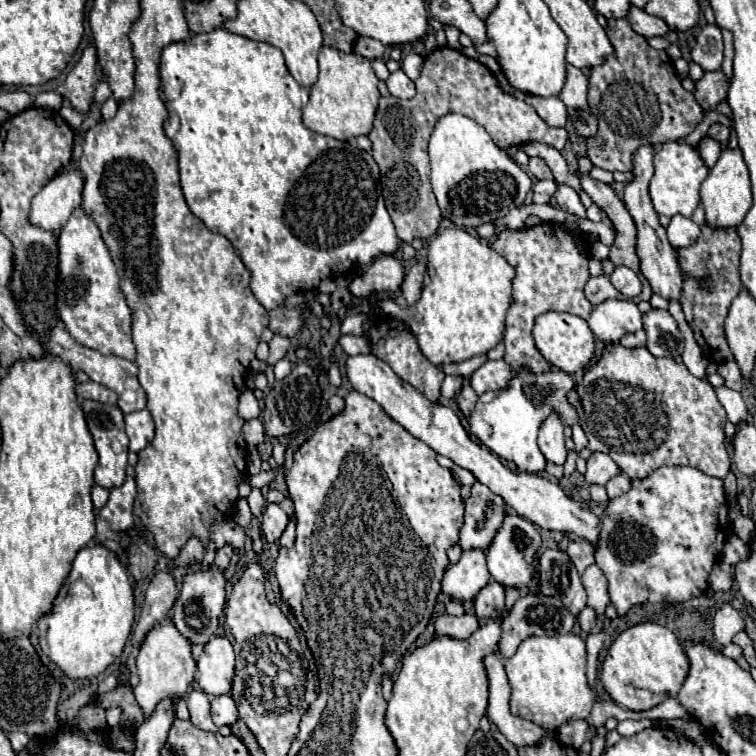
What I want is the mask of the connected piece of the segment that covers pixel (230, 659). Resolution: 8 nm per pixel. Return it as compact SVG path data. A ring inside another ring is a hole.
M214 637L204 647L198 659L198 685L210 695L218 697L230 693L234 679L234 649L226 637Z

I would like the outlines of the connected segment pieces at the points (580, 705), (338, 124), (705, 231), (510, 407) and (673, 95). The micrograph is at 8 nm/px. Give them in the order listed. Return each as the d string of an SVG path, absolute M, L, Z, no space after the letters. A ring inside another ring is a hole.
M574 633L522 641L516 655L506 659L506 673L512 685L512 713L538 727L556 731L564 723L588 719L596 703L596 689L586 679L586 643Z
M322 47L318 55L320 75L316 85L310 87L310 101L304 107L304 125L320 135L328 135L340 141L350 141L358 135L368 135L372 131L380 91L378 77L366 57L354 53L340 53L332 47Z
M702 225L702 235L696 245L678 249L680 269L684 273L684 291L682 291L682 309L688 325L694 331L698 345L704 351L704 357L716 365L732 359L732 351L728 347L724 335L724 319L728 315L728 307L734 297L740 293L740 237L736 235L736 227L724 227L724 231L716 231L716 227ZM696 277L710 277L710 285L714 291L702 291L696 283Z
M552 369L550 373L540 373L540 375L530 371L520 371L506 389L486 391L484 395L478 397L476 409L468 419L470 431L482 445L486 445L500 459L514 461L520 471L542 473L546 467L546 459L536 443L538 429L552 411L558 411L566 425L578 423L574 407L566 401L566 393L572 387L574 387L572 377L560 369Z
M610 19L606 33L616 51L606 63L590 71L588 103L598 117L598 139L588 139L586 151L588 159L600 169L632 171L636 147L652 143L658 149L670 139L682 139L694 131L704 113L696 97L682 87L666 51L652 49L644 37L632 31L626 19Z

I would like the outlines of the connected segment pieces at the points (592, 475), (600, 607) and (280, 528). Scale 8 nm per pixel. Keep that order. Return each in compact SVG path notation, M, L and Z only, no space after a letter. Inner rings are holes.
M592 453L592 457L588 459L588 471L586 471L584 477L586 477L588 483L606 485L618 473L620 473L620 467L612 461L610 455L606 455L606 453Z
M592 563L584 571L582 583L584 583L586 593L588 593L588 605L594 607L598 615L604 615L604 609L610 603L610 597L608 597L608 581L606 581L604 573L600 571L600 567L596 563Z
M268 503L264 515L262 515L262 535L268 543L274 543L280 539L288 525L288 515L280 509L276 503Z

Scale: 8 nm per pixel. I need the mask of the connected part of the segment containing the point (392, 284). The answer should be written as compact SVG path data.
M382 255L374 265L350 283L350 293L366 297L374 291L396 293L404 281L404 263L396 255Z

